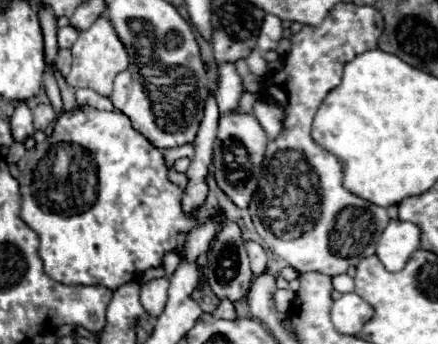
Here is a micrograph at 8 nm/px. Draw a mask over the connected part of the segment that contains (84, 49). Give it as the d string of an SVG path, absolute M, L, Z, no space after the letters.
M99 17L87 31L81 31L75 45L71 47L71 53L73 53L73 65L71 65L71 73L67 75L67 83L71 87L89 87L105 97L109 97L113 91L115 75L127 69L129 65L127 51L107 17Z

